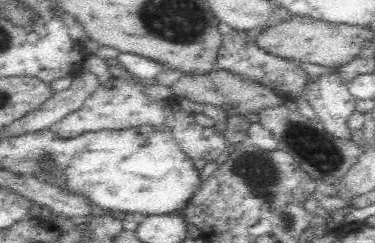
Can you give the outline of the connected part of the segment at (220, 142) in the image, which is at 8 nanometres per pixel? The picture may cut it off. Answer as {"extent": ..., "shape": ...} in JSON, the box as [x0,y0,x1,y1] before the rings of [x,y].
{"extent":[49,79,226,161],"shape":[[[116,79],[106,81],[106,89],[98,86],[98,89],[84,100],[83,106],[64,119],[57,121],[49,127],[58,137],[70,139],[78,137],[84,132],[100,130],[132,129],[147,125],[148,127],[166,127],[173,133],[177,144],[188,154],[197,160],[216,161],[218,156],[226,149],[226,140],[223,134],[212,127],[199,125],[194,120],[194,113],[184,110],[175,97],[163,101],[152,101],[149,97],[140,95],[140,87],[132,83],[122,83]]]}

